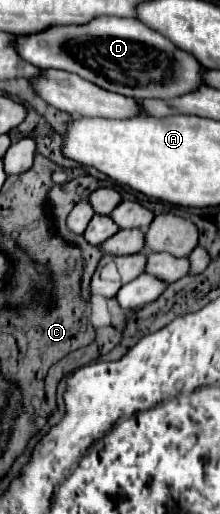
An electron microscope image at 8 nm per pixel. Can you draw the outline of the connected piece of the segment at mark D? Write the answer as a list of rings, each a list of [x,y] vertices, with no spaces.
[[[98,17],[86,25],[52,27],[36,35],[18,37],[16,49],[24,61],[40,69],[72,71],[102,89],[132,99],[172,99],[204,87],[204,67],[198,59],[180,47],[176,49],[168,37],[138,19]]]

